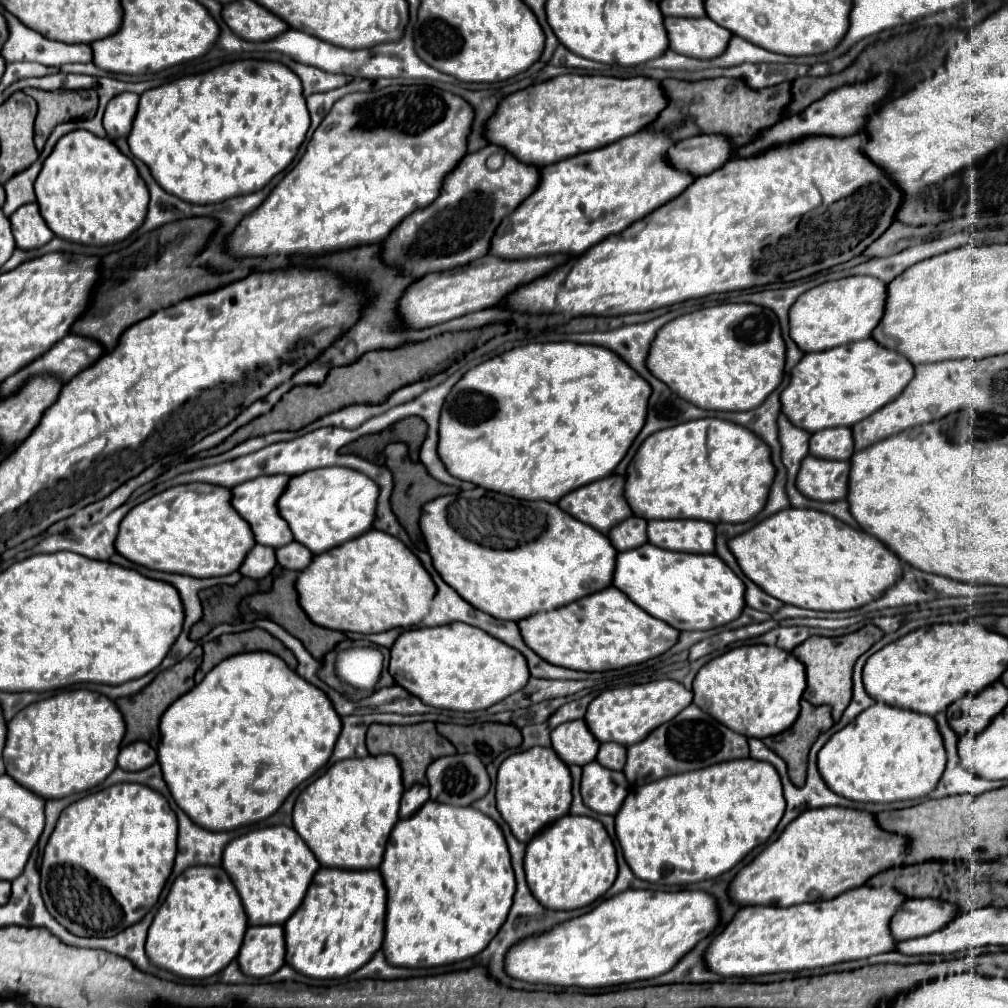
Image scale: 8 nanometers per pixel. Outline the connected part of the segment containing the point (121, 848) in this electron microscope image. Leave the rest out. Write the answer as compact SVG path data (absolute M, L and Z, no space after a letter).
M114 784L70 804L46 844L40 874L48 912L76 936L114 936L136 924L158 902L176 858L178 820L168 800L144 784Z

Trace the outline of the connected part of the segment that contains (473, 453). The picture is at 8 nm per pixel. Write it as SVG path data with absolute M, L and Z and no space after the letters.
M546 342L546 344L526 344L512 348L496 358L490 358L476 368L468 370L462 380L452 388L448 396L448 410L446 404L442 408L440 416L440 444L438 444L438 454L442 456L442 462L446 468L450 468L452 476L458 476L462 480L468 480L476 486L482 486L486 490L526 498L526 500L550 500L558 502L566 492L572 492L574 488L586 486L594 480L606 478L614 472L614 468L622 462L622 458L628 454L634 438L640 434L640 430L646 424L646 412L648 412L648 400L652 394L652 386L638 374L634 372L616 352L610 348L600 348L600 346L590 346L590 344L576 344L576 342Z

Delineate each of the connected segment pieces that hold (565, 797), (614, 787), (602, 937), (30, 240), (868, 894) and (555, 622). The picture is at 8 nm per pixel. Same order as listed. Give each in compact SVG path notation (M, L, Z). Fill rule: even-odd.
M534 746L526 752L508 756L496 774L496 806L512 834L520 842L528 842L536 832L568 814L572 802L572 778L568 766L552 748Z
M590 762L582 768L580 794L590 810L598 814L616 814L628 794L628 784L622 772Z
M626 890L600 902L594 910L578 918L522 938L518 944L508 948L504 956L504 970L516 980L562 988L604 988L628 984L668 972L716 926L716 900L706 892Z
M24 204L22 208L18 208L18 212L14 212L14 216L10 216L10 222L16 248L20 250L42 248L54 238L44 218L40 216L38 204Z
M854 888L832 900L798 904L790 908L778 906L746 906L736 912L732 922L710 942L704 952L706 968L718 976L732 978L748 978L760 974L778 974L778 972L800 972L822 966L832 966L838 962L850 962L868 958L880 952L892 952L894 940L890 936L890 918L896 908L906 900L906 896L898 896L892 888Z
M616 586L590 594L568 606L534 614L520 620L518 626L522 628L526 644L530 644L530 648L544 660L584 672L604 672L646 662L670 650L680 636L676 628L644 612Z

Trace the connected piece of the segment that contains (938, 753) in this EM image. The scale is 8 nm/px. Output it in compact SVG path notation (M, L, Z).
M874 704L862 714L858 714L848 726L836 732L818 752L818 770L826 786L838 796L846 796L854 802L896 802L896 800L914 800L926 796L934 790L946 766L946 750L942 736L936 728L932 716L916 714L910 710L892 708L886 704Z

